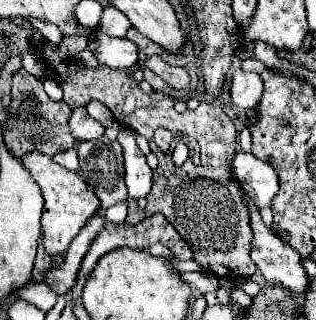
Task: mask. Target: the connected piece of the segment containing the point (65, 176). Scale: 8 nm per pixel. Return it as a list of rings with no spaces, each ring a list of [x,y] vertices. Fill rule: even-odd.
[[[27,153],[25,157],[21,157],[21,163],[31,173],[35,183],[41,187],[41,193],[45,199],[45,209],[43,209],[43,217],[41,217],[43,247],[51,257],[61,255],[67,251],[71,241],[77,237],[77,233],[85,225],[85,221],[99,209],[99,199],[79,173],[73,173],[73,171],[57,165],[47,155]]]

